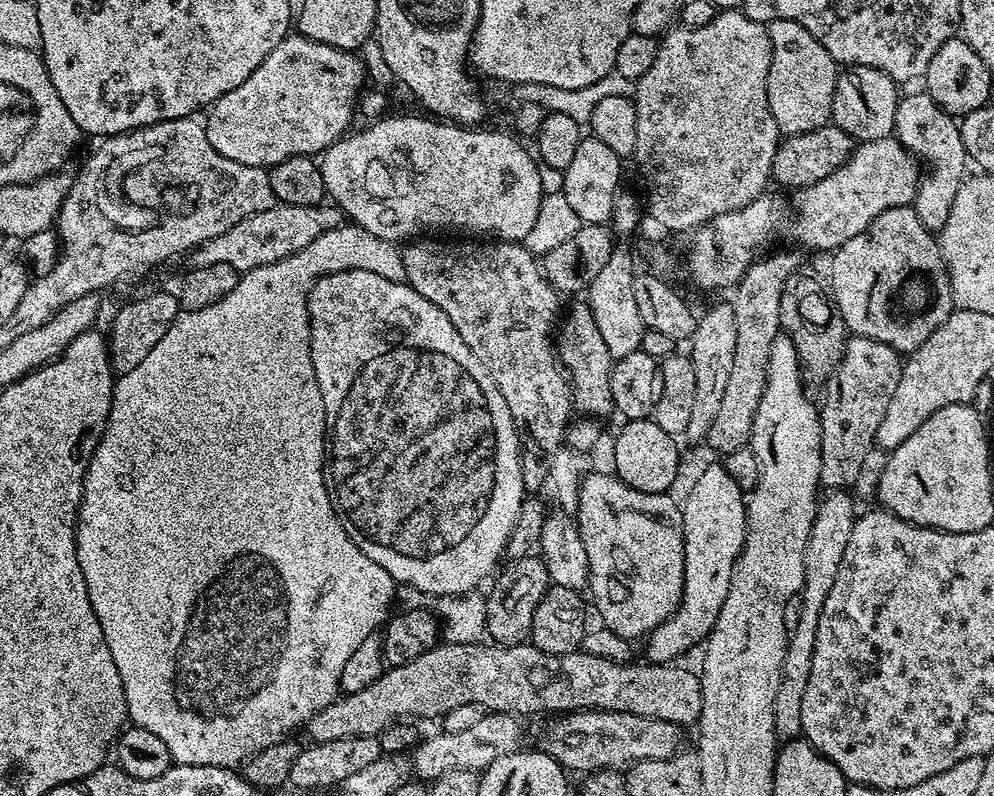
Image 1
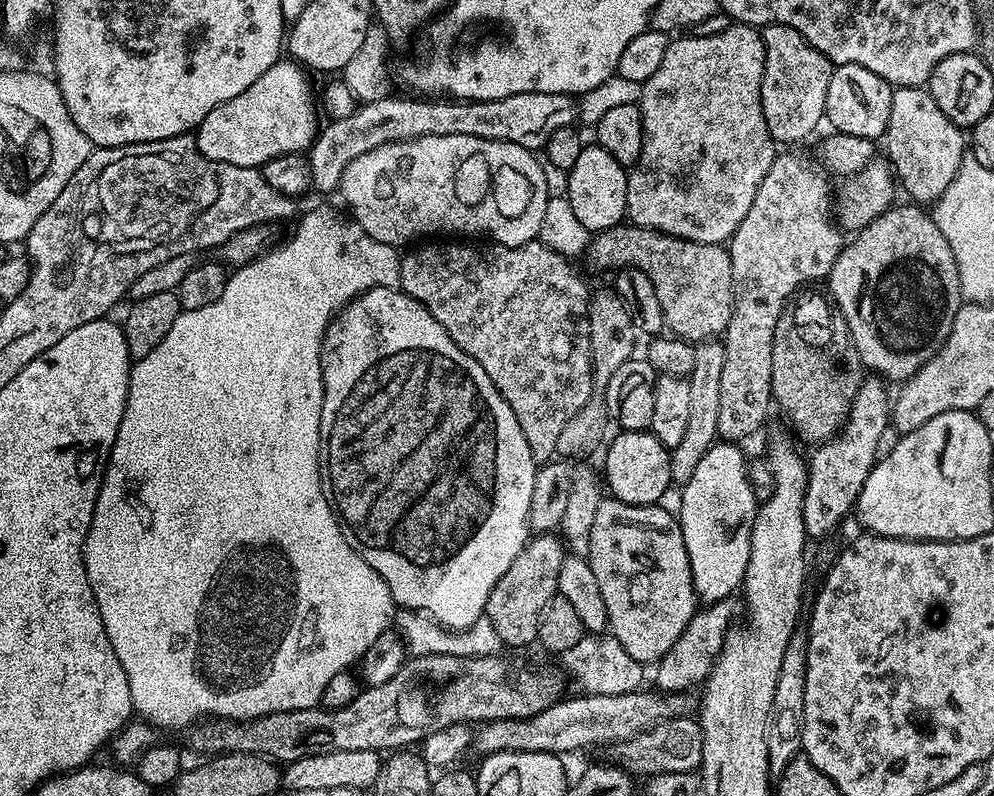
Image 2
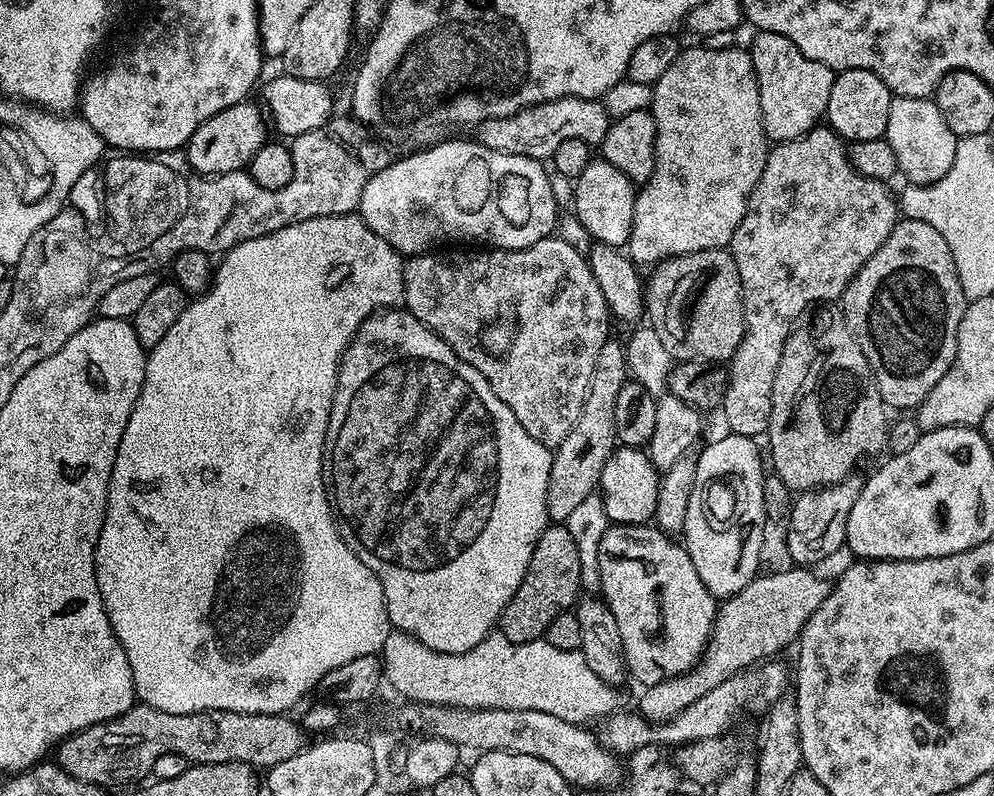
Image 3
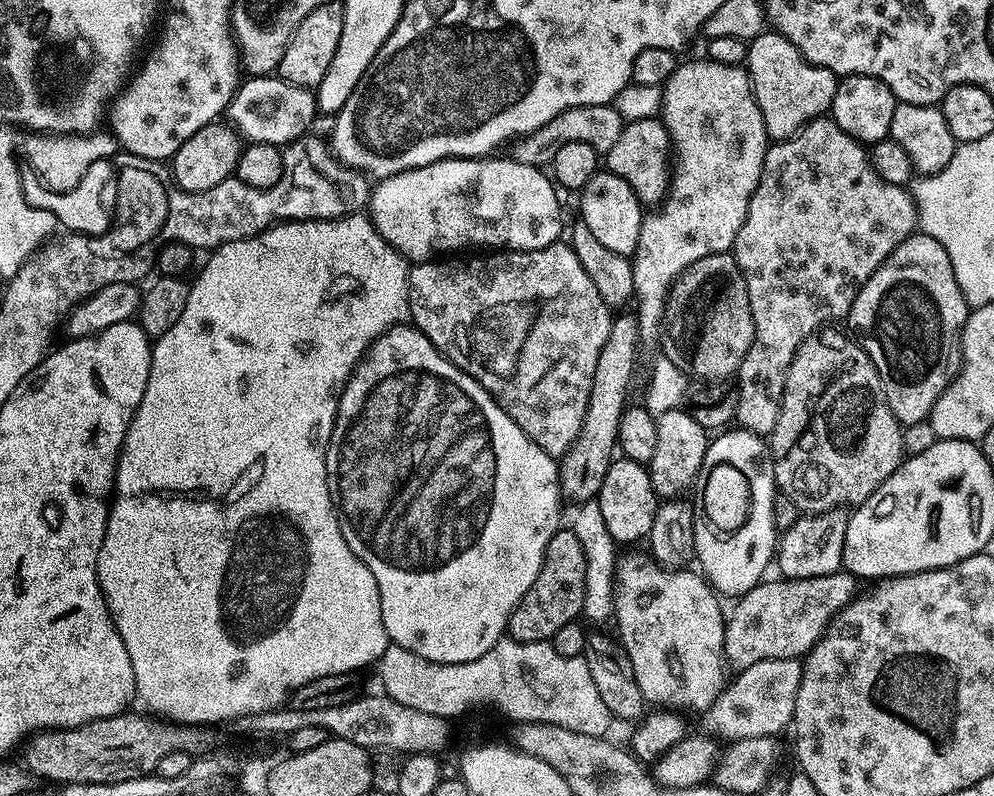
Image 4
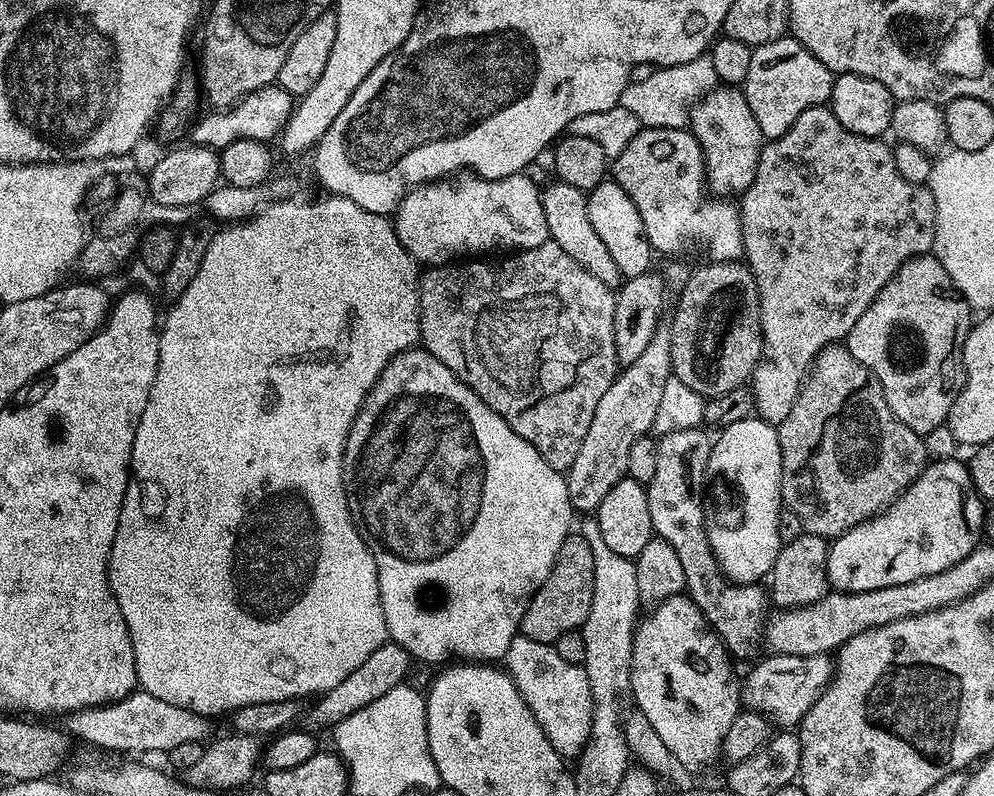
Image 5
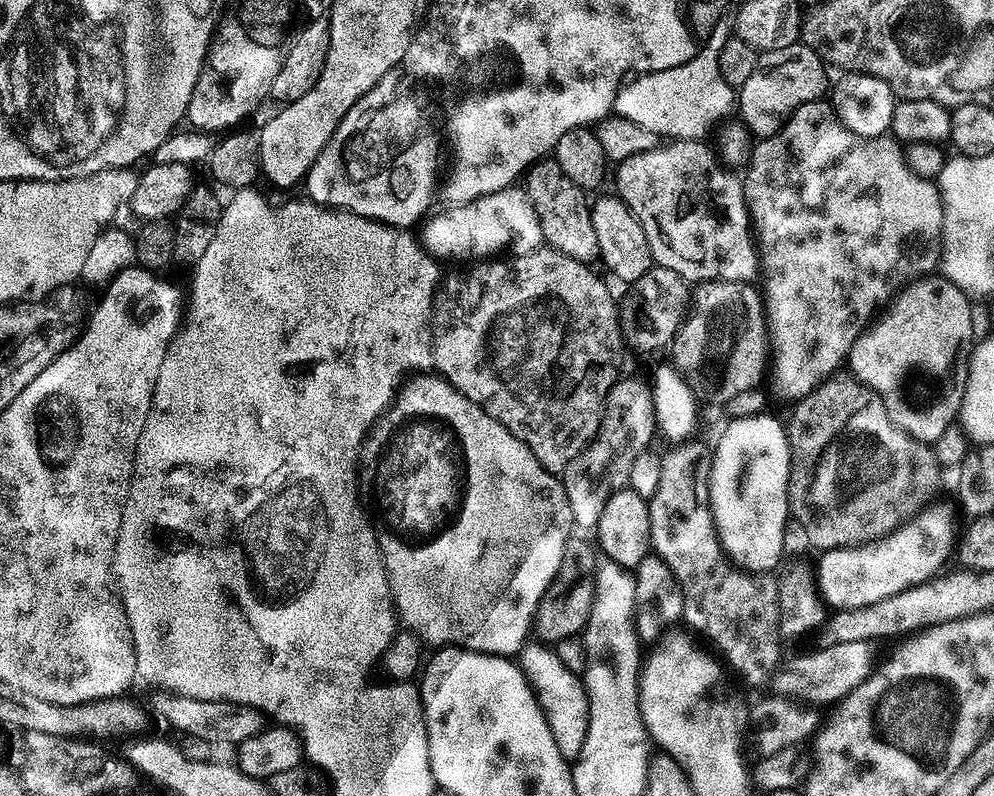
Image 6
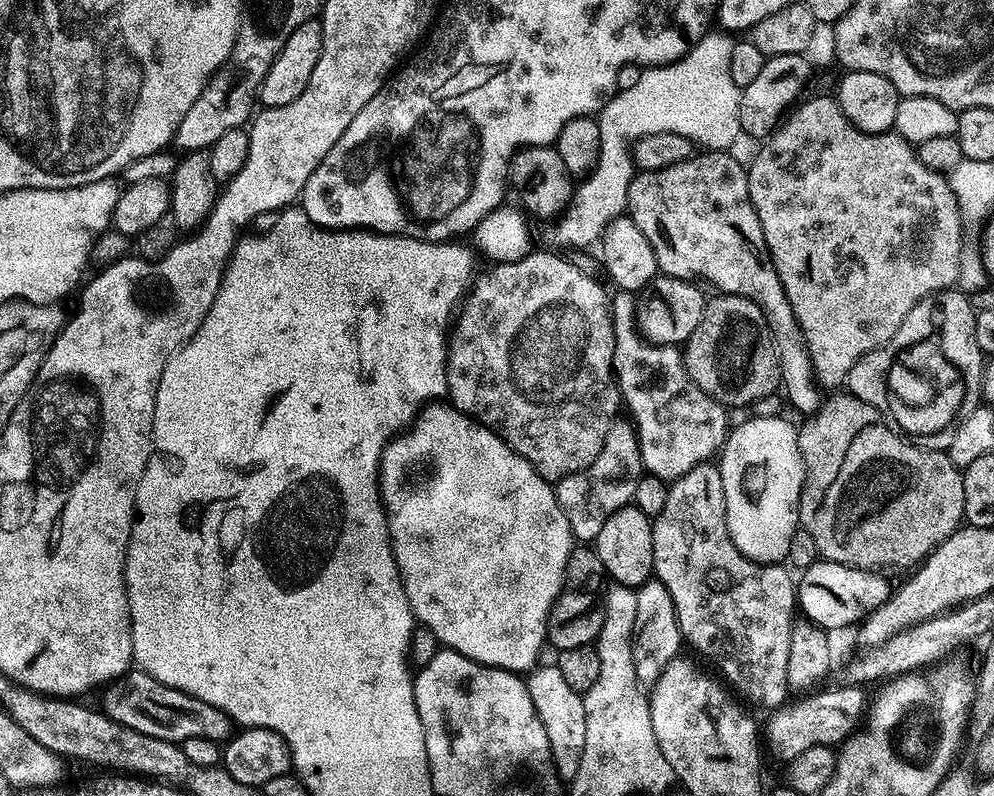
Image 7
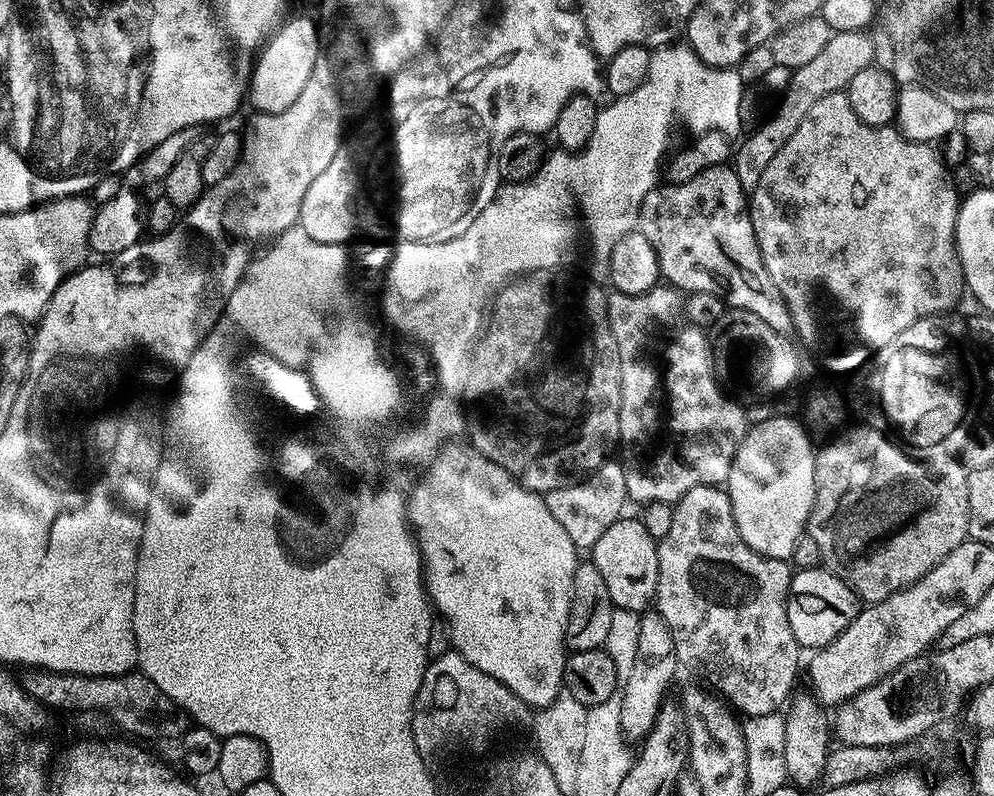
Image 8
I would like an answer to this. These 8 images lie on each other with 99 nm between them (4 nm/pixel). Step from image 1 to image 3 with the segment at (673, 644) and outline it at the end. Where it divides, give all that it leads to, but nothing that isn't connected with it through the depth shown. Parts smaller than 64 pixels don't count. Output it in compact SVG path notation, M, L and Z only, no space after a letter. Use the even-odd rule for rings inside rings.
M724 434L721 440L699 449L696 457L694 490L690 494L690 506L686 509L686 522L682 533L684 549L698 570L698 578L717 598L727 598L738 594L761 571L760 555L764 552L764 524L766 517L762 506L762 486L766 468L760 465L760 452L756 449L757 441L750 436Z

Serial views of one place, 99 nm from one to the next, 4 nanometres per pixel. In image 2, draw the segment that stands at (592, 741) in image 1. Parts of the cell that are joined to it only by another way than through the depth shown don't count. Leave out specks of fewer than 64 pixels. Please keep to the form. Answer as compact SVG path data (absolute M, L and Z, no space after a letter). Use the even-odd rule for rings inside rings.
M680 717L677 720L665 720L662 724L655 724L653 728L647 732L638 734L634 738L622 744L611 745L611 759L619 762L629 772L637 777L651 778L653 776L661 776L662 774L686 774L687 772L696 772L703 762L702 750L704 749L704 735L700 729L699 719L691 717Z

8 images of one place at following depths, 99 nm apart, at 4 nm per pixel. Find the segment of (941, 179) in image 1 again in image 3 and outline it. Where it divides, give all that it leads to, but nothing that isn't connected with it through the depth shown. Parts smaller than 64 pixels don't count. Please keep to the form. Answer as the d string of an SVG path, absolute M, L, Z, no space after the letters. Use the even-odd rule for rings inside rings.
M893 96L890 102L890 118L886 122L883 139L890 142L890 150L896 155L896 167L899 175L910 184L933 184L943 178L946 170L954 163L954 150L958 137L950 126L946 126L946 118L942 118L942 110L938 110L935 99L923 96Z

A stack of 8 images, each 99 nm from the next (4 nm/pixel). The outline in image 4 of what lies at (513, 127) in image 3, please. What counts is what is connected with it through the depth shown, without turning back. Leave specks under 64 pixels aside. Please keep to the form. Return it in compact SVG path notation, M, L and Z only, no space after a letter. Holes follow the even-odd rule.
M612 104L574 106L570 110L562 110L558 118L552 118L550 122L546 122L546 126L517 141L512 146L514 148L510 156L523 164L533 164L534 167L543 169L551 165L554 154L558 154L558 149L566 146L566 142L586 142L594 146L596 152L607 154L621 137L625 123L623 114Z

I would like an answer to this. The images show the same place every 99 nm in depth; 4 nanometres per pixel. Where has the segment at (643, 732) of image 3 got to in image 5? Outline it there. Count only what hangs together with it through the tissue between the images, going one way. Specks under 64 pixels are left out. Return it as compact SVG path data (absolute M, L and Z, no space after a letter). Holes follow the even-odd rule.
M765 655L761 664L753 663L748 677L742 680L742 700L749 709L768 717L773 725L784 730L792 730L801 718L814 706L814 702L824 693L825 686L832 681L834 660L826 656L778 656Z

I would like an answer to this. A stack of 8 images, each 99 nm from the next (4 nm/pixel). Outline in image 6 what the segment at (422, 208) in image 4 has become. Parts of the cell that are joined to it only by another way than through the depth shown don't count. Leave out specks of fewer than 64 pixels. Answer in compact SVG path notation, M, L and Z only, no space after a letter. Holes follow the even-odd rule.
M509 186L469 204L437 211L423 228L424 247L440 258L457 256L458 259L464 260L467 256L476 256L472 258L496 258L501 254L521 256L530 254L544 244L538 214L534 214L534 206L527 192L520 186Z

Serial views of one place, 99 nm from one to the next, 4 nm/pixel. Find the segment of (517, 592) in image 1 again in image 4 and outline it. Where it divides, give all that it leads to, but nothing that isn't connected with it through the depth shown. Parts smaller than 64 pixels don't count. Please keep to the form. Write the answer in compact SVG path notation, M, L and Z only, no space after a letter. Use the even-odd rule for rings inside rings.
M561 526L550 538L550 546L546 546L544 565L538 570L538 578L534 578L534 586L526 590L522 602L512 611L512 617L508 623L507 635L511 639L529 644L530 642L551 641L562 626L577 623L581 619L584 610L584 599L586 598L586 550L582 550L582 542L578 542L578 534L574 534L571 527Z

